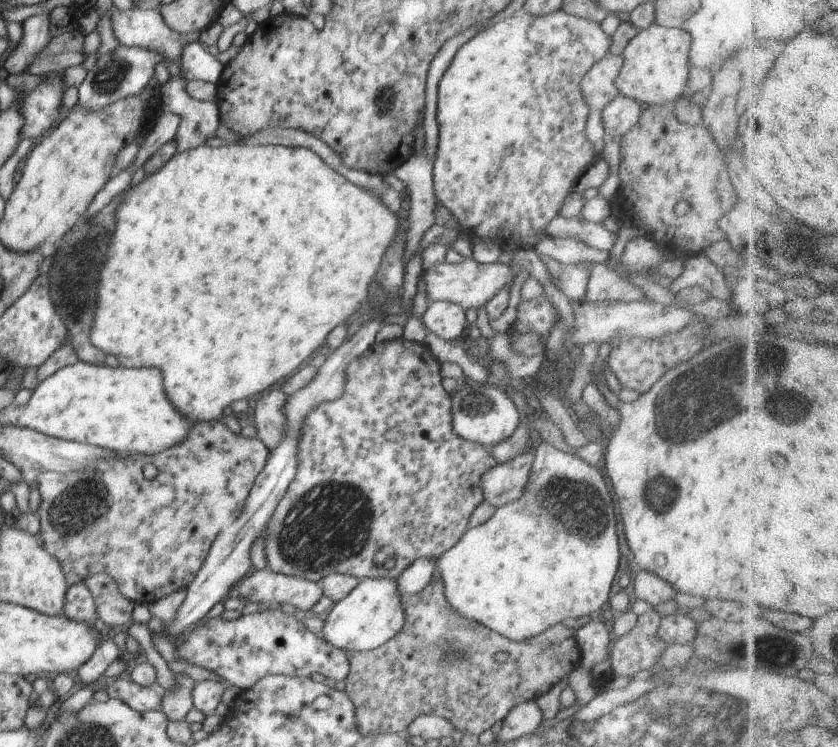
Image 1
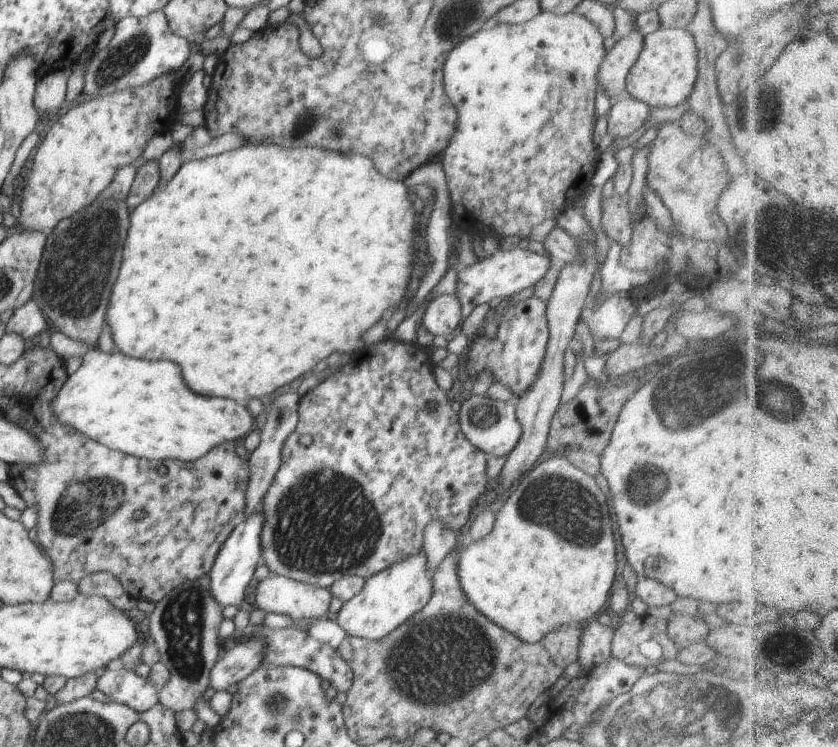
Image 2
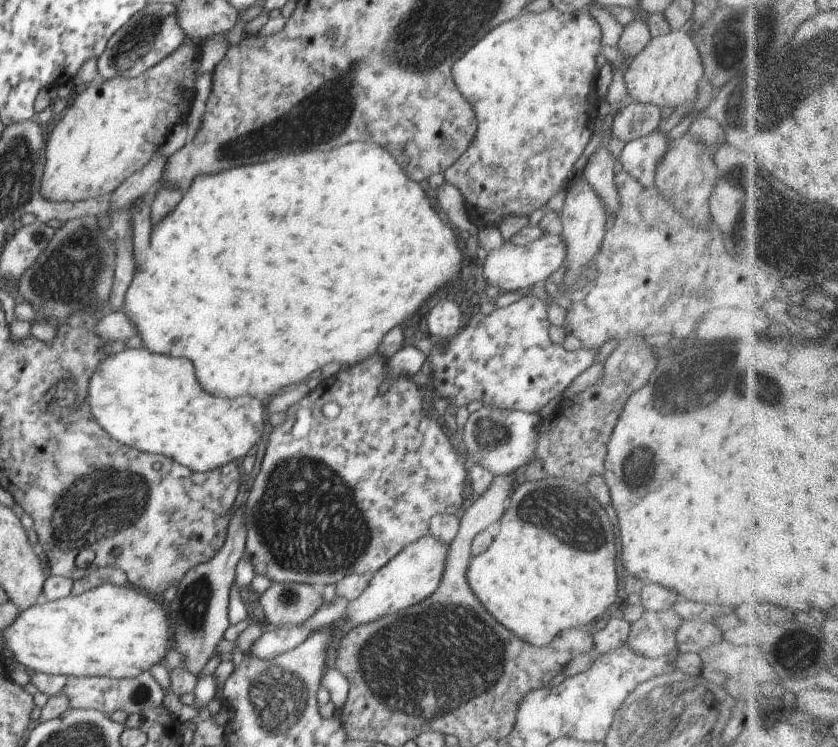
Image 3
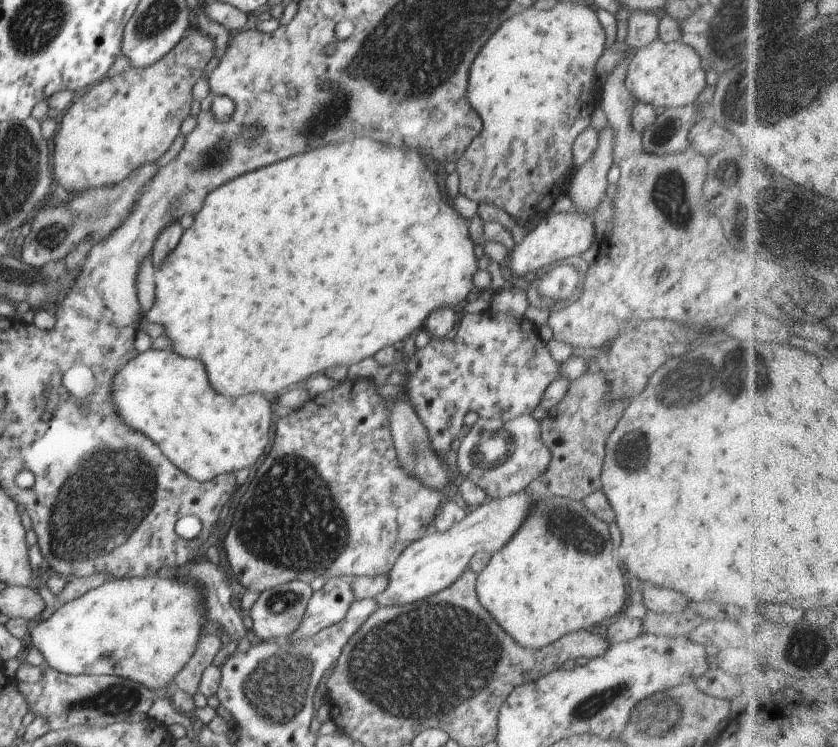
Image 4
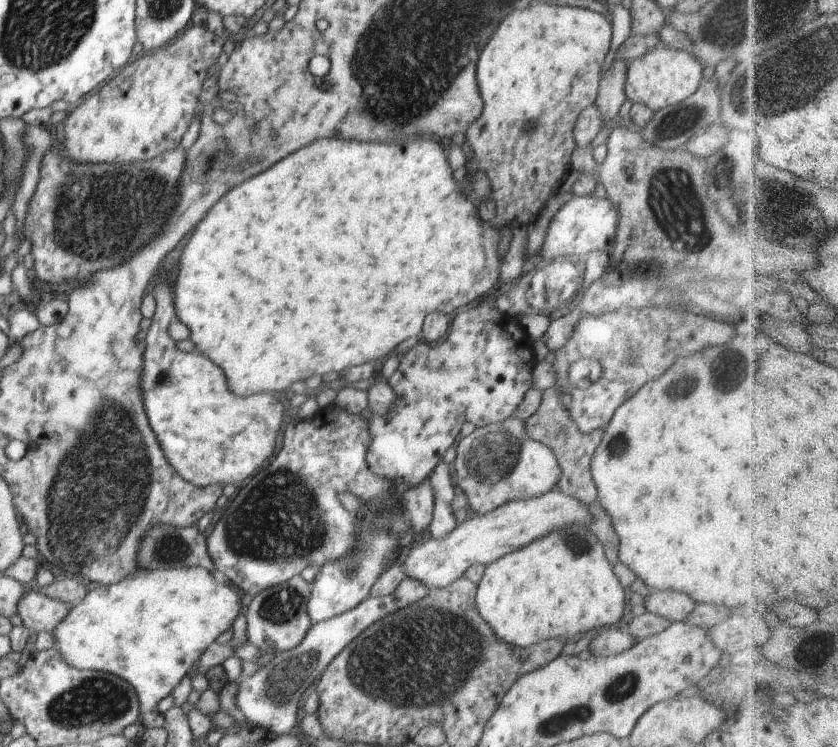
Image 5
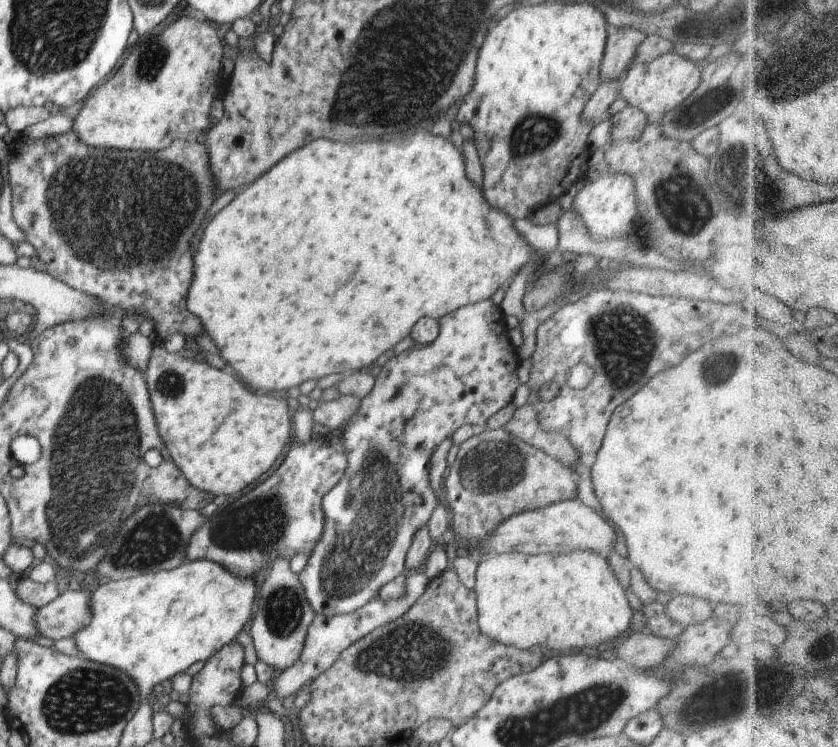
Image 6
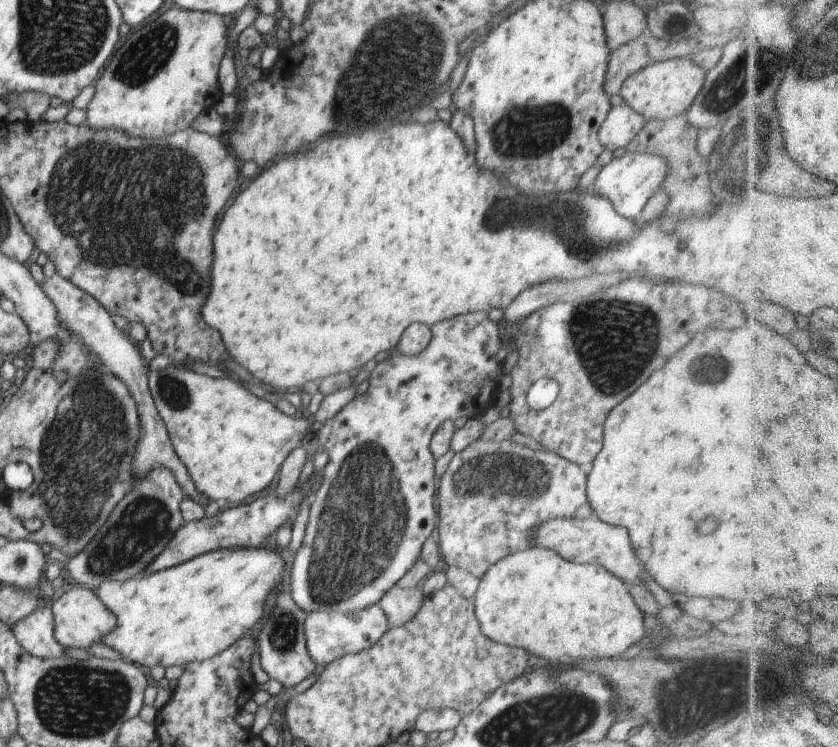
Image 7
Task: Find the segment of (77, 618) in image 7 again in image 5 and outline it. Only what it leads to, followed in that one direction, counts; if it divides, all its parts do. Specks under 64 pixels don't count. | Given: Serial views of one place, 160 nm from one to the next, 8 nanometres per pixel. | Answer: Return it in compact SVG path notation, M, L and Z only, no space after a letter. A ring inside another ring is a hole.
M40 592L26 593L17 606L23 626L30 632L53 634L59 622L71 611L71 607L58 599L51 599Z

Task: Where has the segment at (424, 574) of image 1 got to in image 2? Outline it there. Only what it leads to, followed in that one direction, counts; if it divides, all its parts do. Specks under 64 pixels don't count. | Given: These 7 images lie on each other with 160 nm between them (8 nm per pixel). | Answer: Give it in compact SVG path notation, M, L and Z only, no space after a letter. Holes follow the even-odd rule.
M434 520L426 526L421 550L426 554L428 570L433 574L442 560L457 546L460 535L446 528L442 522Z

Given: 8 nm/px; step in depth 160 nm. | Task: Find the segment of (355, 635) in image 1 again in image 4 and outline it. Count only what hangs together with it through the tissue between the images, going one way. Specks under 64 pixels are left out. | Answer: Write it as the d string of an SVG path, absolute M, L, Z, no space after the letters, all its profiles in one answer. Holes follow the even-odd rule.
M512 494L507 498L489 498L482 505L471 508L466 518L454 524L449 530L432 529L422 539L412 542L402 550L398 561L388 572L386 587L374 596L379 607L402 606L425 601L456 582L464 570L469 568L470 560L478 552L494 554L514 536L528 518L534 500L526 494Z

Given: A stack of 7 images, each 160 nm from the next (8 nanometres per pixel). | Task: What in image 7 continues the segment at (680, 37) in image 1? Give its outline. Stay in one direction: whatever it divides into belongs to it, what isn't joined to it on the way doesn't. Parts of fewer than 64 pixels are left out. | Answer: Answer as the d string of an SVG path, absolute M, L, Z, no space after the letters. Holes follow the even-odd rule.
M690 57L671 58L649 65L626 78L620 96L623 103L645 120L666 121L680 114L685 115L694 98L701 93L704 80L704 70L699 68Z

